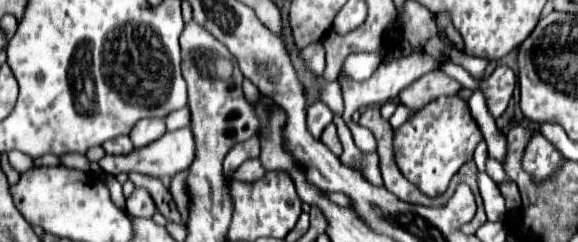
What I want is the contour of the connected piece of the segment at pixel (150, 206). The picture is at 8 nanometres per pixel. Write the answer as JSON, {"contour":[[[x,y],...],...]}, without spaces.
{"contour":[[[142,187],[134,189],[132,195],[126,199],[126,211],[132,217],[152,217],[156,207],[154,207],[154,199],[150,197],[150,193]]]}

